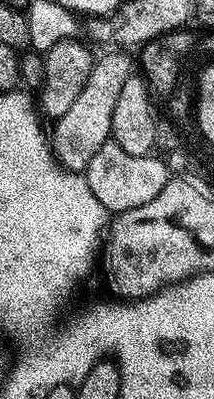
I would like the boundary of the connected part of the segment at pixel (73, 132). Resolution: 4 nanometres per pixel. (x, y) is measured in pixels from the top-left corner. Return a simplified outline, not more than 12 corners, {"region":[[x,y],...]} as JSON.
{"region":[[120,54],[97,57],[78,100],[50,130],[56,162],[87,171],[109,141],[130,77]]}

